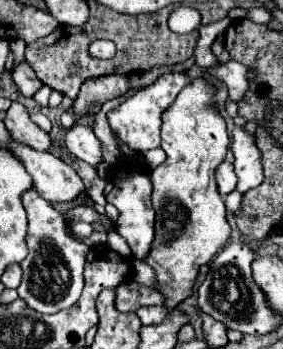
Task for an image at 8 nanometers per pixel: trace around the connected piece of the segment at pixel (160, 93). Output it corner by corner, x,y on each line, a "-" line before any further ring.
164,73
152,85
134,93
132,97
128,97
120,107
110,109
108,123
110,123
112,131
116,131
120,135
120,139
138,153
160,147
160,125
162,125
160,117
162,117
164,109
176,99
178,91
188,83
188,79
190,79
188,73

